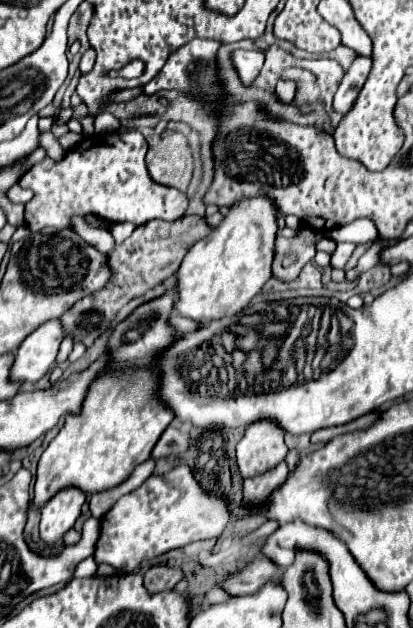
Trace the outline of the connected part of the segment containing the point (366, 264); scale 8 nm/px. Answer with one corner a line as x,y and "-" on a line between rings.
374,243
374,245
360,257
358,265
349,271
346,271
346,277
348,277
348,279
355,279
361,273
378,265
378,253
380,253
380,249
382,249
382,245

